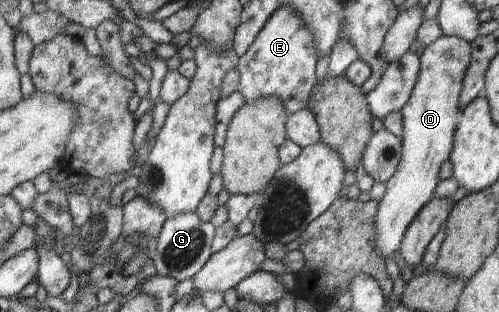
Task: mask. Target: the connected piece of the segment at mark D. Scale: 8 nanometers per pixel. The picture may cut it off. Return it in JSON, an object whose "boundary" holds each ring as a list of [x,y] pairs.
{"boundary":[[[440,36],[420,57],[420,71],[411,97],[400,113],[403,117],[402,157],[395,174],[385,184],[385,195],[377,203],[375,249],[383,261],[393,258],[411,221],[433,198],[440,182],[441,165],[449,160],[454,147],[455,114],[459,109],[461,81],[471,61],[471,45],[457,36]]]}

